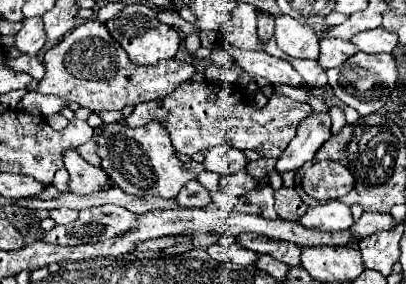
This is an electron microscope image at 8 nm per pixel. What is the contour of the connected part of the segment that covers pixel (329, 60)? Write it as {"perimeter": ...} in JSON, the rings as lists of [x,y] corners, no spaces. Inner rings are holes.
{"perimeter":[[[322,38],[320,40],[320,58],[318,64],[328,70],[334,66],[340,66],[342,62],[346,62],[346,58],[350,58],[350,54],[360,52],[352,42],[348,40],[340,40],[340,38]]]}

